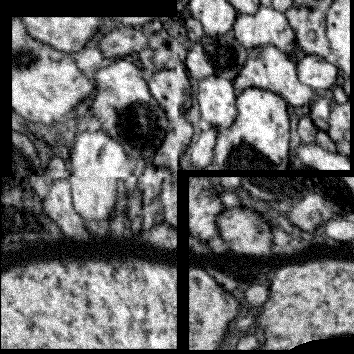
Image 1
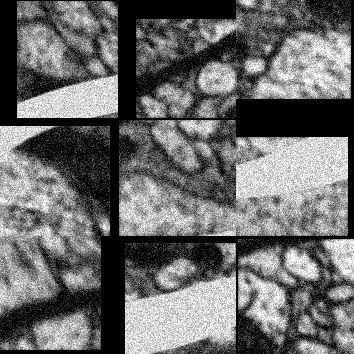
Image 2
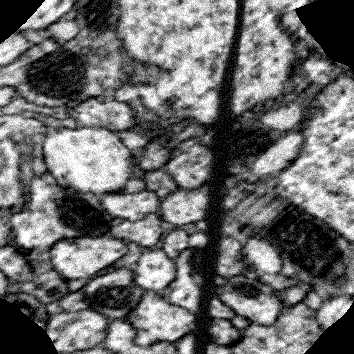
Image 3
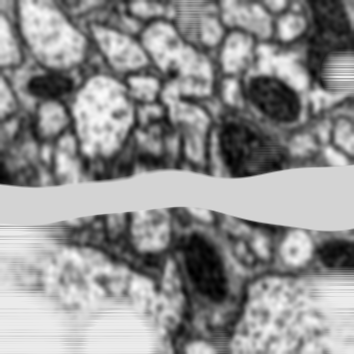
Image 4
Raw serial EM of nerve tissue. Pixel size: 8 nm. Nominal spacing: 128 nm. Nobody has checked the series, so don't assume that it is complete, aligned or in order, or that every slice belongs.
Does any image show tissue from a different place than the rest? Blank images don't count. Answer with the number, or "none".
none

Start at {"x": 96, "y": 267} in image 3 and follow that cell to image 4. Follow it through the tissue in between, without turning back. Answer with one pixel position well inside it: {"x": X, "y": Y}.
{"x": 161, "y": 41}

